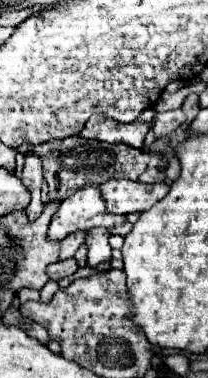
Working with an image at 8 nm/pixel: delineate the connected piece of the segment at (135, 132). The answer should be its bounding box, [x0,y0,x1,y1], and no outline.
[79,108,155,148]

